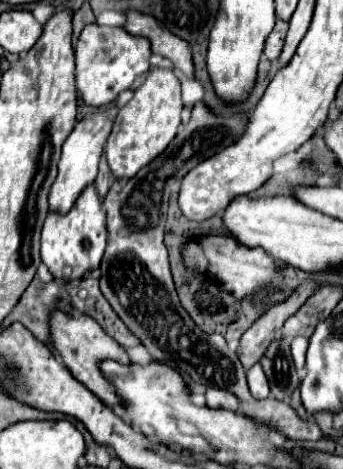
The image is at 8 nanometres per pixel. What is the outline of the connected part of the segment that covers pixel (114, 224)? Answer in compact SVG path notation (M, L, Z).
M202 101L194 105L188 125L182 125L174 141L158 155L150 165L140 169L140 173L124 183L116 179L104 199L106 209L106 231L108 245L102 257L102 277L100 291L122 319L122 323L142 341L156 361L166 361L180 371L186 371L194 381L226 389L240 399L240 413L264 423L290 441L320 441L326 435L314 421L304 421L296 411L284 401L256 401L246 385L244 367L234 351L226 347L222 335L206 335L194 325L190 315L178 301L174 281L168 265L168 251L164 247L164 223L168 211L168 199L176 179L184 177L200 161L232 145L246 129L248 115L234 113L228 119L216 117Z

